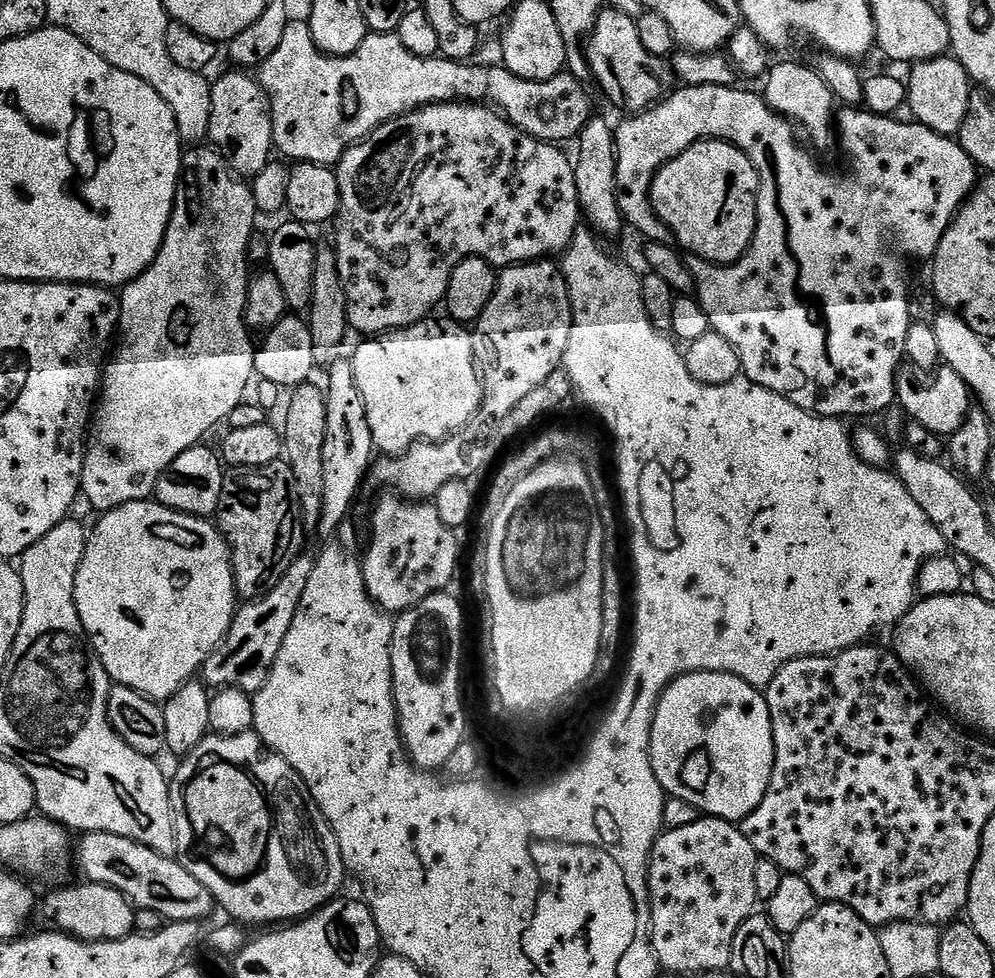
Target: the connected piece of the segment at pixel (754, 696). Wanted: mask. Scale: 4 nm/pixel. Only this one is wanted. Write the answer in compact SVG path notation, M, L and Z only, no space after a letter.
M692 672L688 676L679 676L663 694L654 714L652 723L652 765L658 782L664 787L669 797L677 796L682 802L690 802L705 817L717 820L731 820L739 822L745 820L753 810L762 802L766 790L770 786L770 778L774 770L774 734L772 733L772 719L768 709L768 701L765 693L759 688L750 686L742 678L731 676L725 672Z

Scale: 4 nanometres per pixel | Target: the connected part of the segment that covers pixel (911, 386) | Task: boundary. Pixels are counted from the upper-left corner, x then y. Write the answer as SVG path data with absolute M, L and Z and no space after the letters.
M940 366L935 369L934 375L933 380L928 380L929 373L925 369L901 367L896 375L896 400L911 423L926 426L926 430L934 430L934 434L947 438L968 421L968 414L974 407L974 397L966 382L962 382L958 370Z

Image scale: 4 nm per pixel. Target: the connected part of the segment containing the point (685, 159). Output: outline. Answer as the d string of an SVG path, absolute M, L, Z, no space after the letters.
M702 140L660 168L651 184L651 204L683 251L727 266L739 263L752 244L758 193L760 176L742 149L725 140Z

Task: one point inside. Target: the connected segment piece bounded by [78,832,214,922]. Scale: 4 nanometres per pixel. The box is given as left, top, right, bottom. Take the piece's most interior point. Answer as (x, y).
(150, 880)

